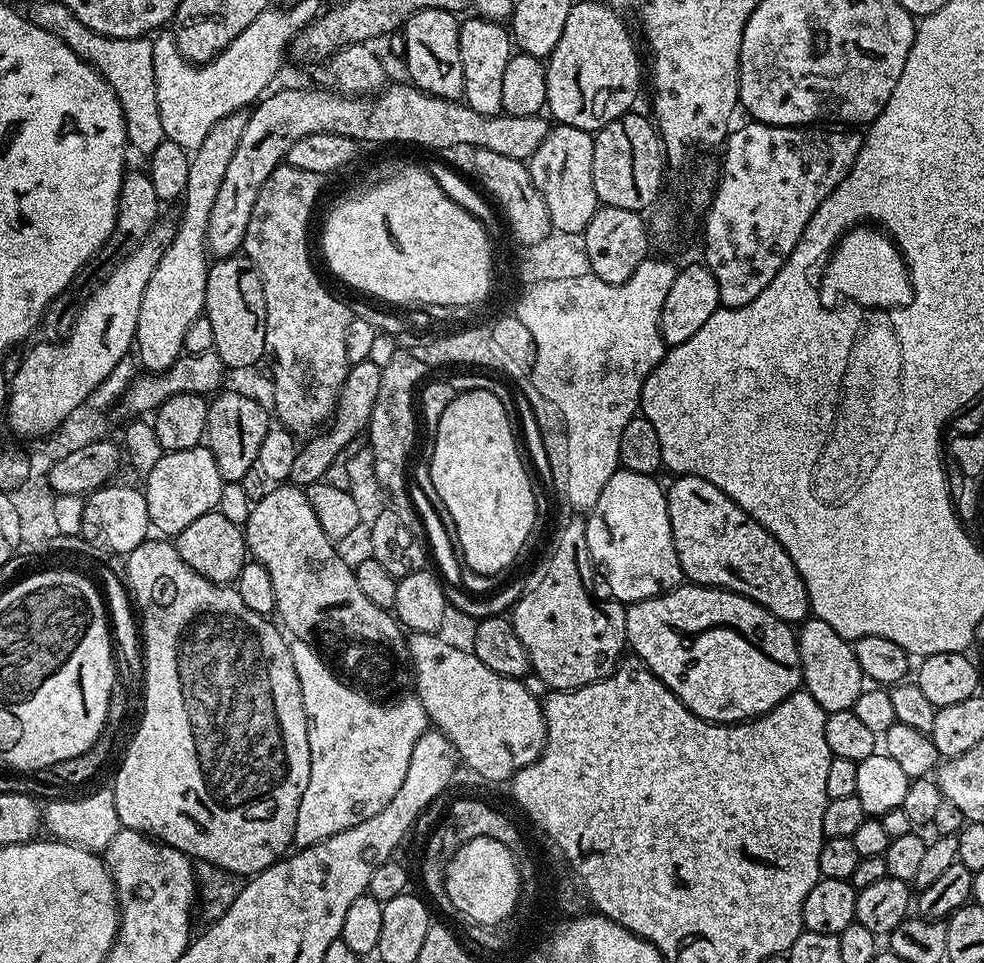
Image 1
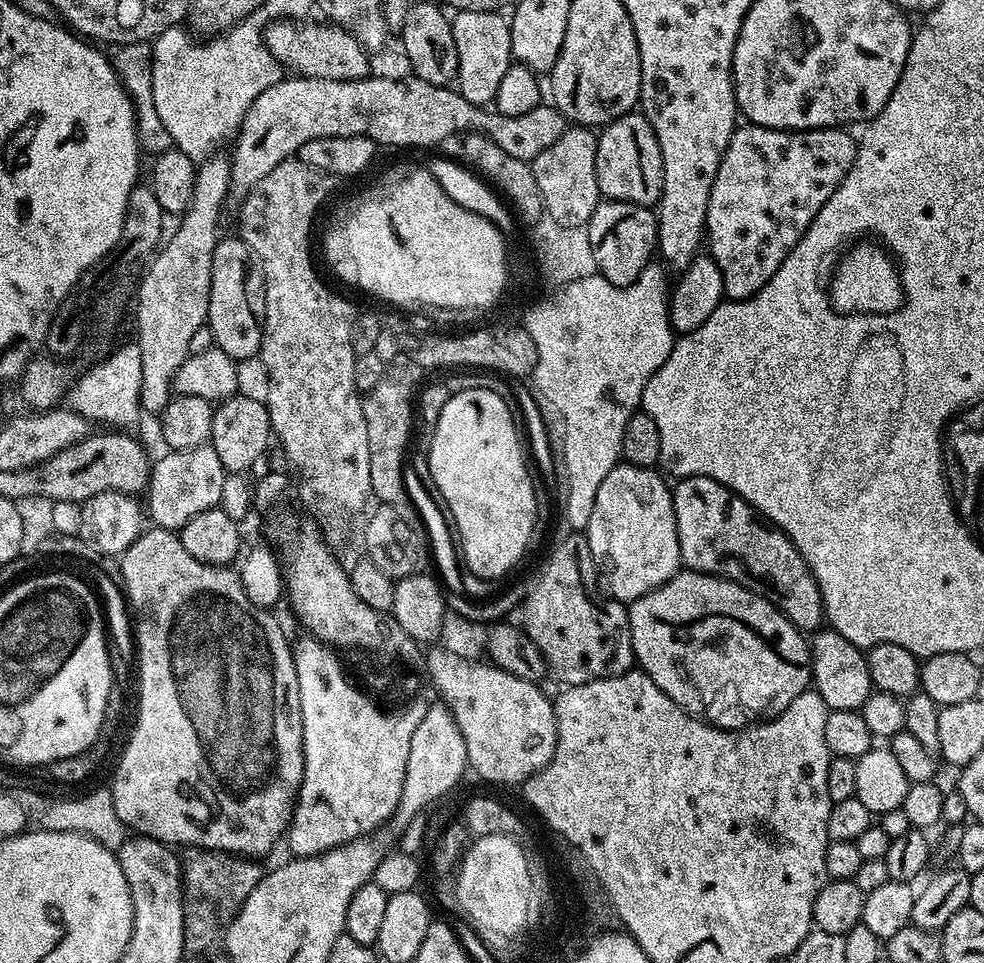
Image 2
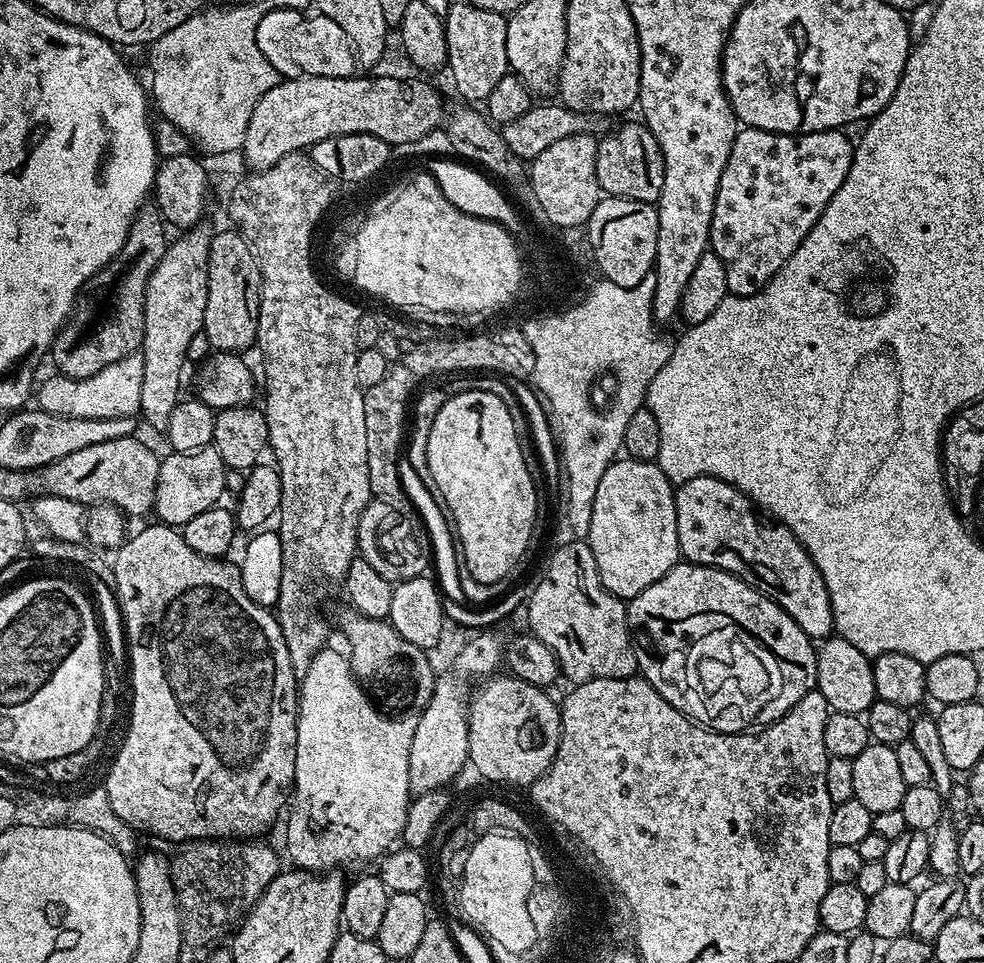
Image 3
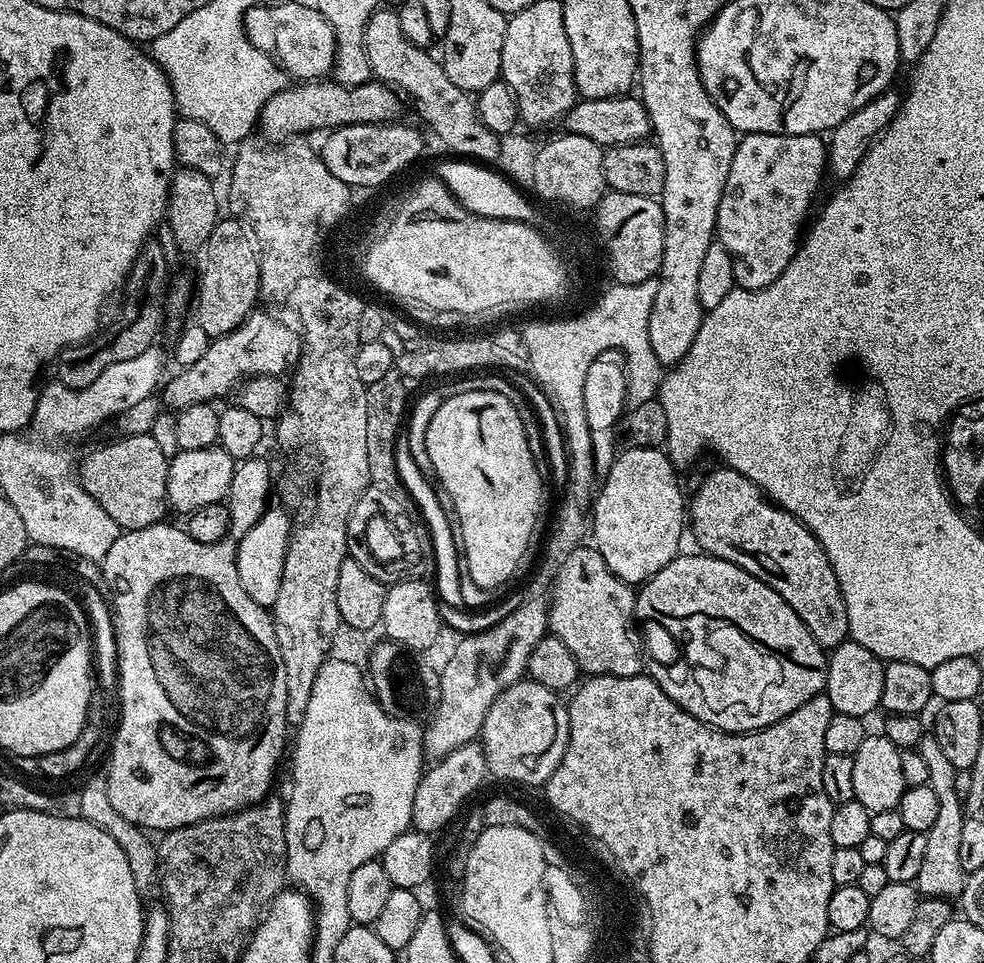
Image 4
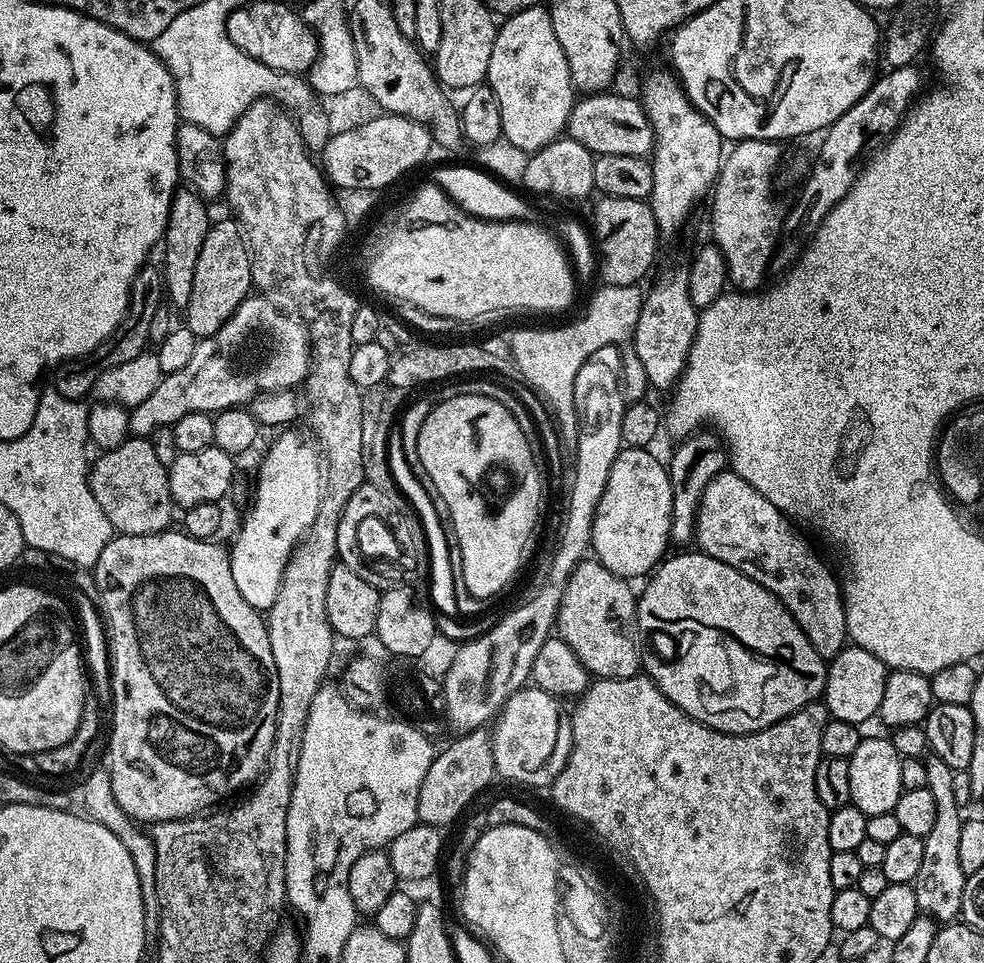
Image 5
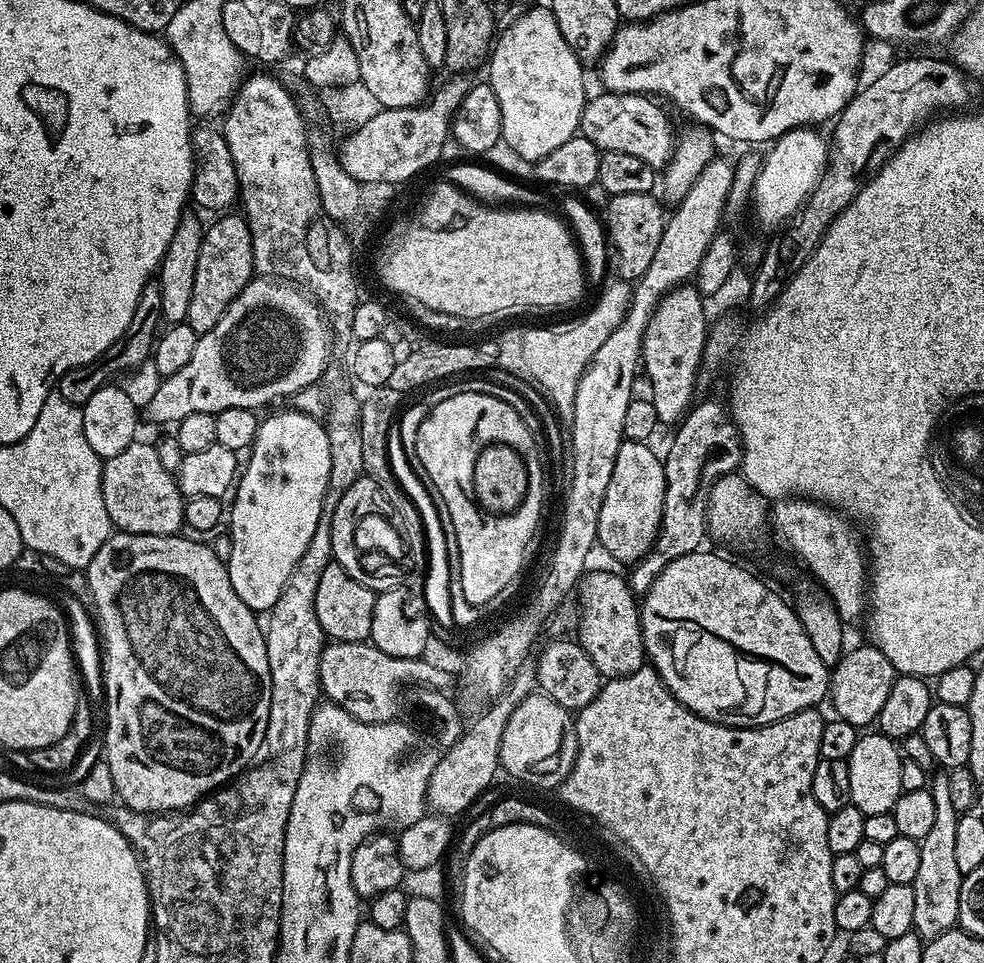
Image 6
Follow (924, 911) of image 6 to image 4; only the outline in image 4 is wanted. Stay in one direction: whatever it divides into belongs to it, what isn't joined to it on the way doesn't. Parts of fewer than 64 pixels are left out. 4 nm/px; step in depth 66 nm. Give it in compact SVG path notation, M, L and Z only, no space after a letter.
M926 734L920 740L918 750L930 770L930 778L927 783L934 790L934 794L938 794L938 818L935 820L934 826L930 826L930 830L927 832L926 858L922 858L922 870L918 870L914 883L921 897L956 898L963 893L966 879L959 852L962 826L966 819L965 805L954 790L954 778L958 769L948 761L946 754L942 751L942 746L938 746L935 735Z

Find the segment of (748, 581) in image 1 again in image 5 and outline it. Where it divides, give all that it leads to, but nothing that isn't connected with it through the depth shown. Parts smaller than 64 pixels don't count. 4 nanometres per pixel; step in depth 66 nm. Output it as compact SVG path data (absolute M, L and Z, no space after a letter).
M725 470L709 482L702 494L700 504L696 508L694 533L699 551L708 556L718 558L730 566L734 566L742 574L754 578L766 590L770 590L784 603L788 613L798 622L798 626L806 634L806 638L818 650L818 654L831 658L840 653L849 643L846 626L846 610L844 609L844 593L841 581L824 565L824 560L808 545L804 536L799 536L792 529L793 521L780 509L768 501L750 482L746 482L736 472Z

